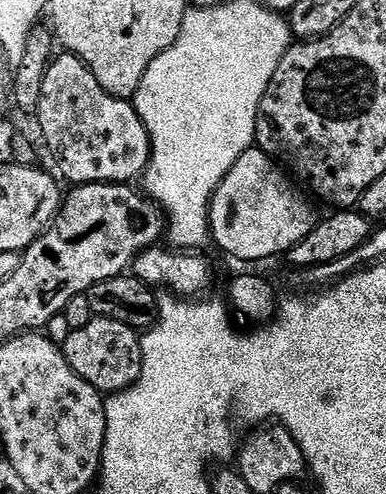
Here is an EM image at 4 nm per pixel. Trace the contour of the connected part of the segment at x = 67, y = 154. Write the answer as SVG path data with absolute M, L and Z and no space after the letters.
M70 53L56 54L52 59L49 69L45 73L45 82L41 85L41 101L37 108L39 114L39 131L43 134L43 143L47 146L49 154L55 158L54 170L58 172L64 180L68 179L68 184L78 185L80 183L121 183L124 185L130 184L131 179L135 179L144 174L147 170L147 163L151 160L151 138L147 132L147 127L141 121L141 117L137 113L134 102L130 99L118 99L109 93L105 93L105 89L101 89L101 81L97 81L97 77L93 77L93 73L85 65L85 61L81 61L76 55Z

